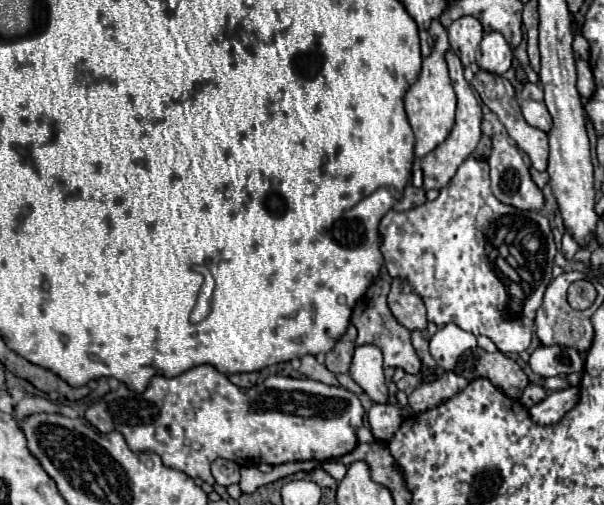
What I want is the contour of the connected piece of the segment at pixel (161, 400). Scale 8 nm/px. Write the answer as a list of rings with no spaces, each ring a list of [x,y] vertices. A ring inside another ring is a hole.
[[[198,365],[180,377],[152,377],[144,393],[134,393],[126,385],[120,385],[116,391],[110,391],[94,403],[86,411],[86,419],[102,433],[118,429],[126,435],[126,443],[134,453],[158,453],[166,467],[184,471],[192,479],[202,477],[206,483],[214,485],[210,463],[216,457],[232,459],[242,467],[258,467],[260,463],[280,465],[288,461],[328,461],[354,451],[358,445],[356,429],[364,421],[364,407],[360,399],[344,387],[332,387],[312,379],[270,375],[260,387],[254,385],[242,389],[230,383],[228,377],[212,365]]]

